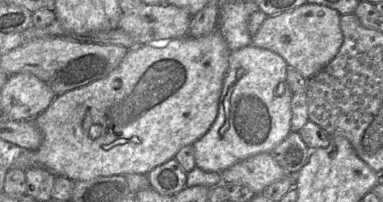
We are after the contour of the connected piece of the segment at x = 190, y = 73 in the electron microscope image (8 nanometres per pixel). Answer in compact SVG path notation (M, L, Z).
M217 29L201 38L184 36L164 43L137 45L135 48L129 49L120 65L106 77L61 95L56 95L50 106L34 118L34 122L42 133L41 145L36 150L38 165L51 171L56 176L66 177L73 182L89 181L97 177L119 174L148 174L156 166L174 158L182 147L192 145L210 129L218 113L219 99L228 69L230 52L225 39Z

